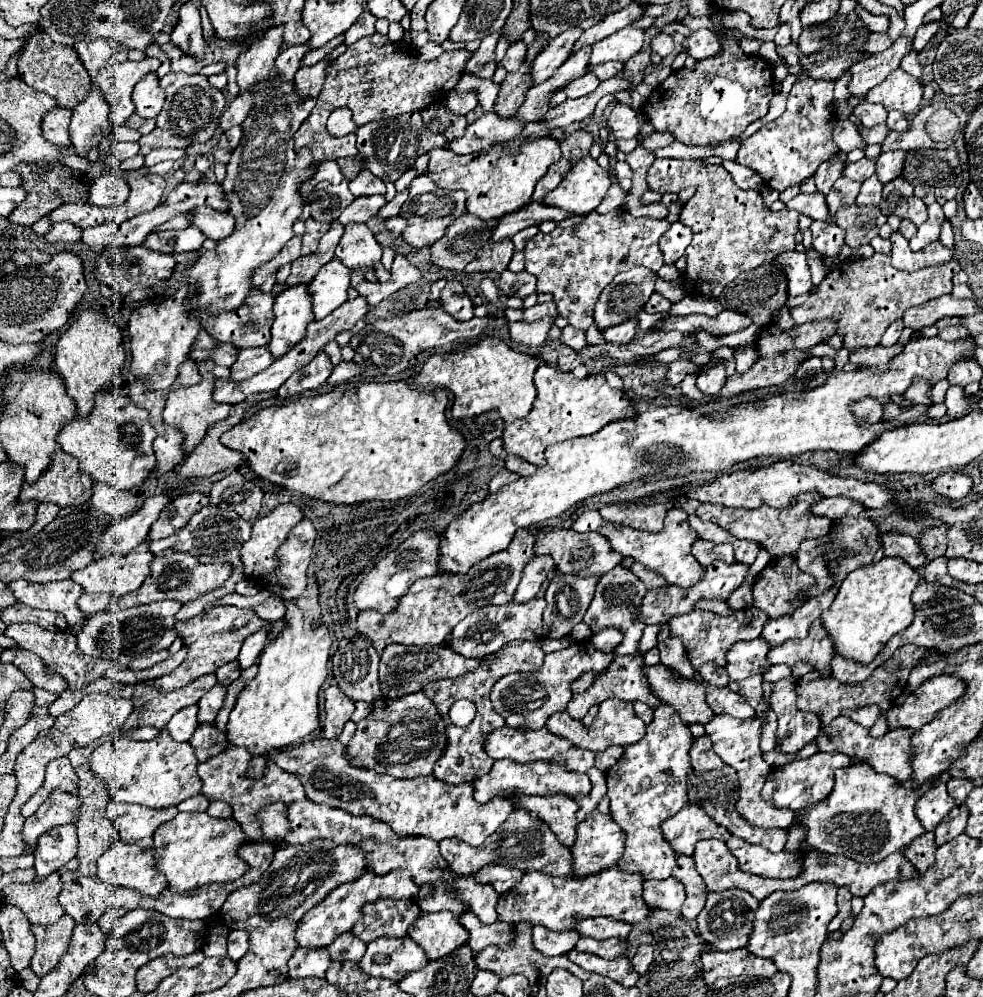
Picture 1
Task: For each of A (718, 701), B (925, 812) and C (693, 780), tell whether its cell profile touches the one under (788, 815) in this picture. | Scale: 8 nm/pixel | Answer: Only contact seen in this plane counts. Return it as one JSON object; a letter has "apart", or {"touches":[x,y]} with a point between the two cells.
{"A":{"touches":[734,716]},"B":"apart","C":{"touches":[738,789]}}

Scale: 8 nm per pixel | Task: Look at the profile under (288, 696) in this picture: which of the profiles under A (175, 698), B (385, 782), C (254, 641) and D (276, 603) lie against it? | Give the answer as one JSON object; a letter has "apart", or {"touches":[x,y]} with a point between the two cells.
{"A":"apart","B":{"touches":[294,745]},"C":{"touches":[262,651]},"D":{"touches":[286,609]}}

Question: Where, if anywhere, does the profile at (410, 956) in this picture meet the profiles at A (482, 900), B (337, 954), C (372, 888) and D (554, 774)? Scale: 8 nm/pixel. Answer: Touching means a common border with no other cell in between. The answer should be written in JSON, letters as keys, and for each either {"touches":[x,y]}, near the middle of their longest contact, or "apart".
{"A":"apart","B":{"touches":[363,954]},"C":"apart","D":"apart"}

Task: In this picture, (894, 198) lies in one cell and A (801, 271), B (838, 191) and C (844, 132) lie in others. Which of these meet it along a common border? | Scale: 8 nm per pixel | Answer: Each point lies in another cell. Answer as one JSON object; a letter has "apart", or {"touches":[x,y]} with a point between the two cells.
{"A":"apart","B":"apart","C":"apart"}

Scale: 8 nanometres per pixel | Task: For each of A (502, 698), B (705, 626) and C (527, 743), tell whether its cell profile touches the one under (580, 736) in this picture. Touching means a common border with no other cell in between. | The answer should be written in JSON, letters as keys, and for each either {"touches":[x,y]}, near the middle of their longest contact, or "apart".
{"A":{"touches":[553,714]},"B":"apart","C":{"touches":[568,740]}}

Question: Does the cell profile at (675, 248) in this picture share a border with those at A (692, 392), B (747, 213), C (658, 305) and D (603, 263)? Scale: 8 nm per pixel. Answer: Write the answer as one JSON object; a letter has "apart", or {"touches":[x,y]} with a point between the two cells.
{"A":"apart","B":{"touches":[691,234]},"C":"apart","D":{"touches":[660,247]}}

